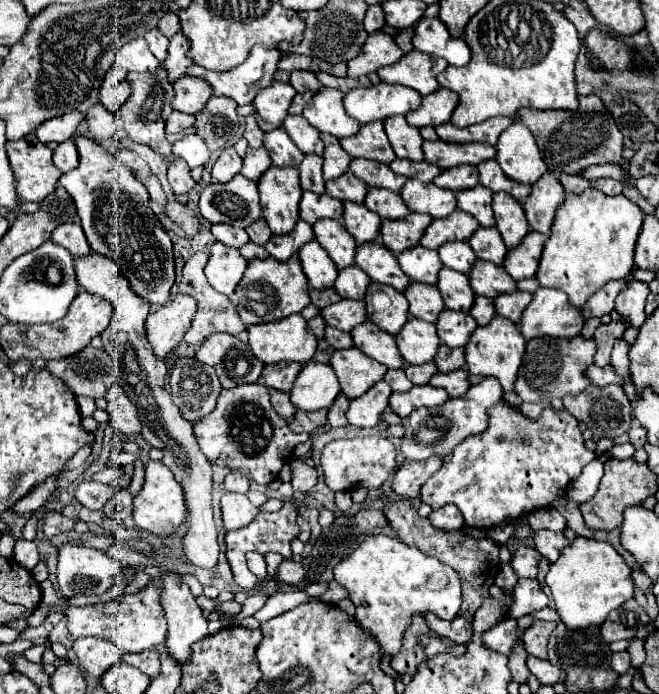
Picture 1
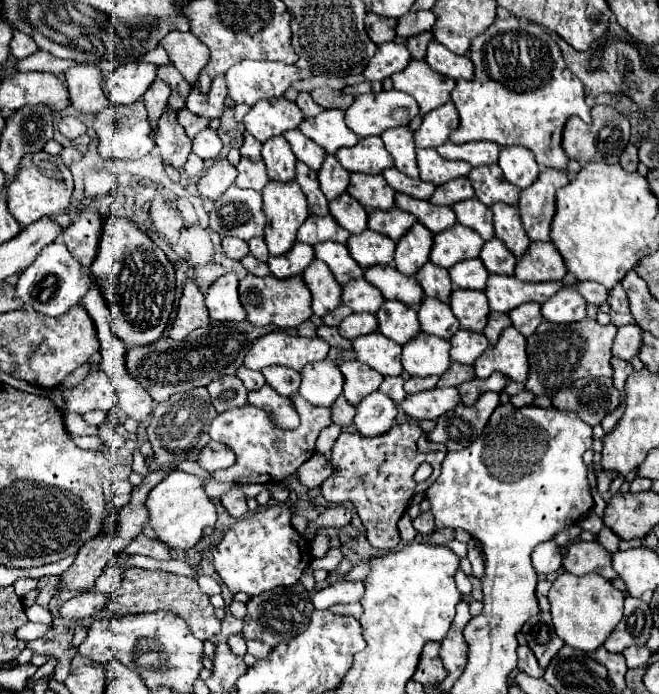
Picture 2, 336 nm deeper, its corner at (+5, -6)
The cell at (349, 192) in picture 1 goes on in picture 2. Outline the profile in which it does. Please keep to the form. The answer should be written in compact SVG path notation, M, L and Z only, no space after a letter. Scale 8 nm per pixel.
M347 192L329 202L329 212L351 234L361 234L367 230L367 210Z

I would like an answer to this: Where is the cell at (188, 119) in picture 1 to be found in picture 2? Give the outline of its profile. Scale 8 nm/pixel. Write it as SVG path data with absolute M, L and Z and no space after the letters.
M183 108L183 110L177 112L177 122L185 128L185 132L187 132L189 138L195 138L201 130L205 130L205 128L209 126L209 120L207 120L207 118L195 116L195 114L189 112L187 108Z

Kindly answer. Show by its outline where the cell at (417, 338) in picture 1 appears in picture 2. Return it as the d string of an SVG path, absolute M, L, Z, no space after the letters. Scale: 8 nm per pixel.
M423 332L403 346L403 368L411 376L441 376L451 366L449 348L451 344L447 340L439 340Z

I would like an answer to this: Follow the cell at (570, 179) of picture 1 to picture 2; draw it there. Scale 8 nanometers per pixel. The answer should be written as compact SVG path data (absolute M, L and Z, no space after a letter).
M515 16L501 20L497 18L487 32L477 36L471 44L471 62L475 64L473 80L457 80L451 100L459 110L459 128L451 132L451 142L465 144L477 140L489 140L499 146L525 146L535 154L539 166L547 168L567 168L567 154L561 148L563 126L571 116L580 116L587 124L591 123L590 108L585 104L583 82L567 70L561 50L555 40L545 32L543 26L519 20Z

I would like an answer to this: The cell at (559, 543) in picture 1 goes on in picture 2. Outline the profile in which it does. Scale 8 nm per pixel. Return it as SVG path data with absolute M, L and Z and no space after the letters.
M577 542L569 546L567 556L563 560L563 568L577 576L583 574L599 574L605 578L615 578L617 574L611 570L611 552L603 548L599 542Z

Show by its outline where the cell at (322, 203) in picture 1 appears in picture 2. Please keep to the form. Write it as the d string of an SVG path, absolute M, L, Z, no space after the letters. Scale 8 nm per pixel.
M311 214L303 226L299 228L297 232L297 242L305 242L305 244L319 244L319 242L325 242L325 240L333 240L333 242L341 242L345 244L347 238L351 234L341 228L333 216L315 216Z

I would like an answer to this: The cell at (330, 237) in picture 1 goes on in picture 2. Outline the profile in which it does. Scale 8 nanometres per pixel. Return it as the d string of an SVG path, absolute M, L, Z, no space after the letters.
M329 240L329 242L319 242L313 248L315 248L315 258L323 260L329 266L329 270L333 272L335 280L341 286L363 276L363 270L359 268L359 264L355 264L355 260L347 252L345 244Z

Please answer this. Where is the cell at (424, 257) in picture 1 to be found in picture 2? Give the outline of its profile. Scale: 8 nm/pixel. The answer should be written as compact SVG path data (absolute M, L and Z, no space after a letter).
M427 262L417 274L415 278L419 280L425 296L433 296L441 302L449 300L449 294L453 292L451 288L451 280L449 280L449 272L445 268L439 268L431 262Z

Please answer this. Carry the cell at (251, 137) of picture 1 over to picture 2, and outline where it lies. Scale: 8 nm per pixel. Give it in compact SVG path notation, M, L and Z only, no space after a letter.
M245 132L245 142L241 146L241 156L249 160L261 160L261 142L255 140L249 132Z

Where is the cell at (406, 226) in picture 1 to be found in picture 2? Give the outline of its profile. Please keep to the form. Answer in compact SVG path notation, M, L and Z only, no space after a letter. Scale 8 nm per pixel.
M415 224L411 232L397 240L395 250L395 266L405 276L415 276L419 268L429 260L429 252L433 246L433 232L423 224Z

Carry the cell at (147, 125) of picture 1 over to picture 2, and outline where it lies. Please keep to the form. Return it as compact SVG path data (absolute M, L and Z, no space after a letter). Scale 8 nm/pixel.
M137 100L131 106L109 106L101 114L97 114L93 124L97 136L99 136L99 152L105 160L119 162L119 160L137 160L151 152L155 146L151 138L151 126L149 116L141 100Z

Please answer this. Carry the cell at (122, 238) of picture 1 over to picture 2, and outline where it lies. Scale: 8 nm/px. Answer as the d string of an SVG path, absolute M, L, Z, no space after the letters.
M107 218L91 274L113 314L113 332L125 348L145 346L163 336L175 300L175 268L153 240L127 218Z

